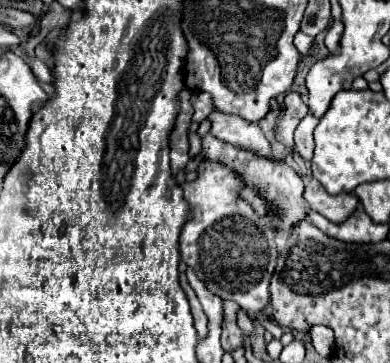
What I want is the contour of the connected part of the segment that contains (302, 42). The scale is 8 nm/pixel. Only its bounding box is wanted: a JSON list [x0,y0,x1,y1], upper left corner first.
[293,31,314,57]

